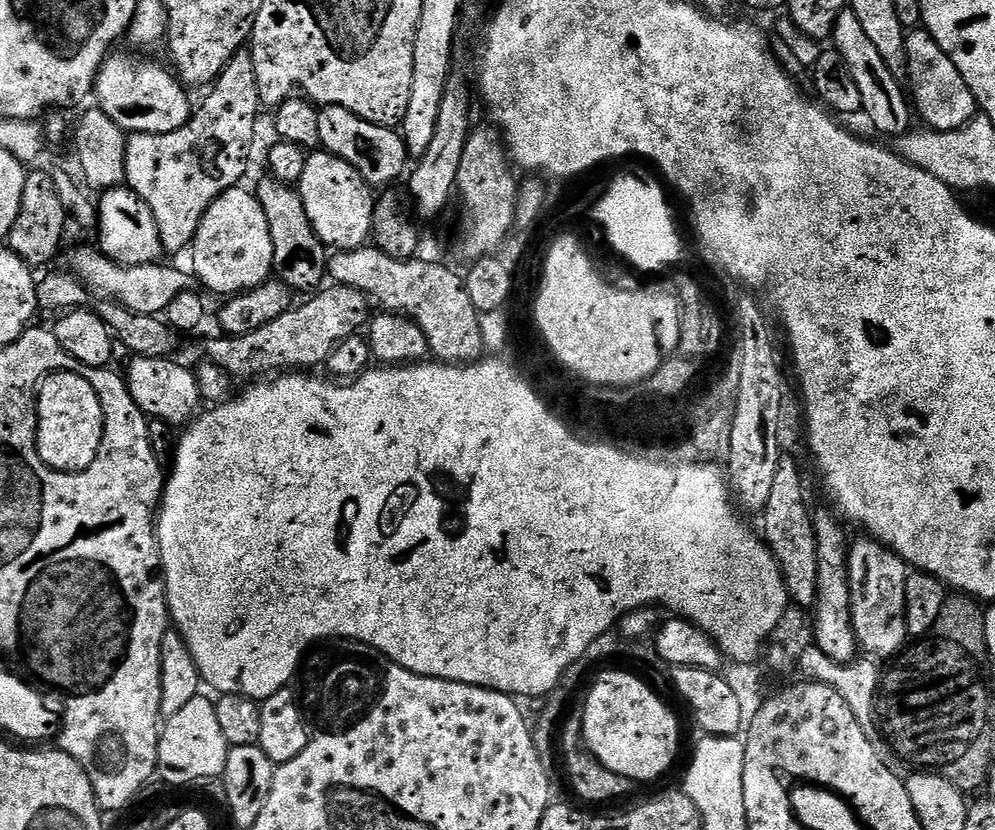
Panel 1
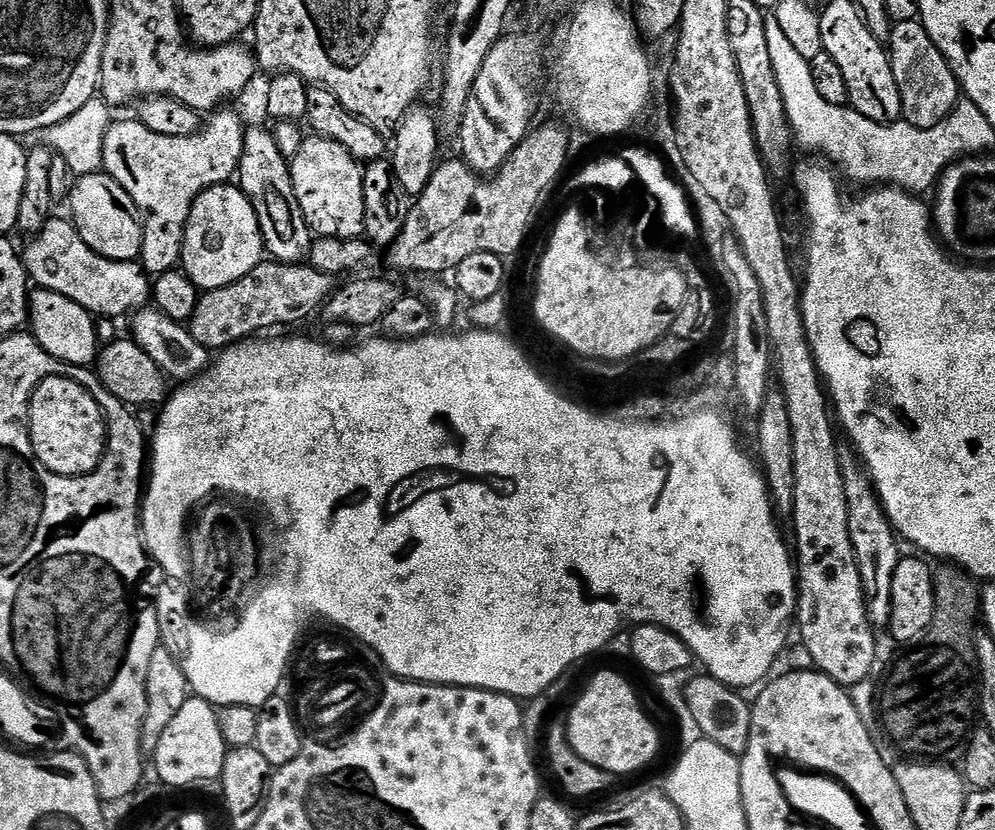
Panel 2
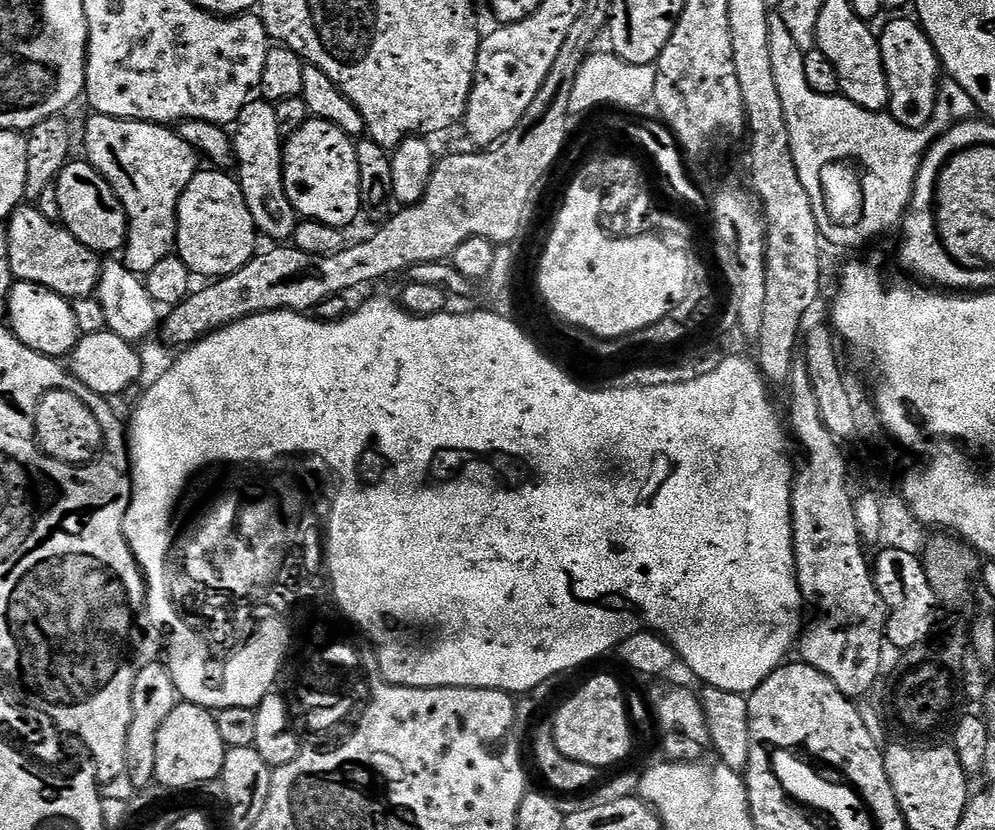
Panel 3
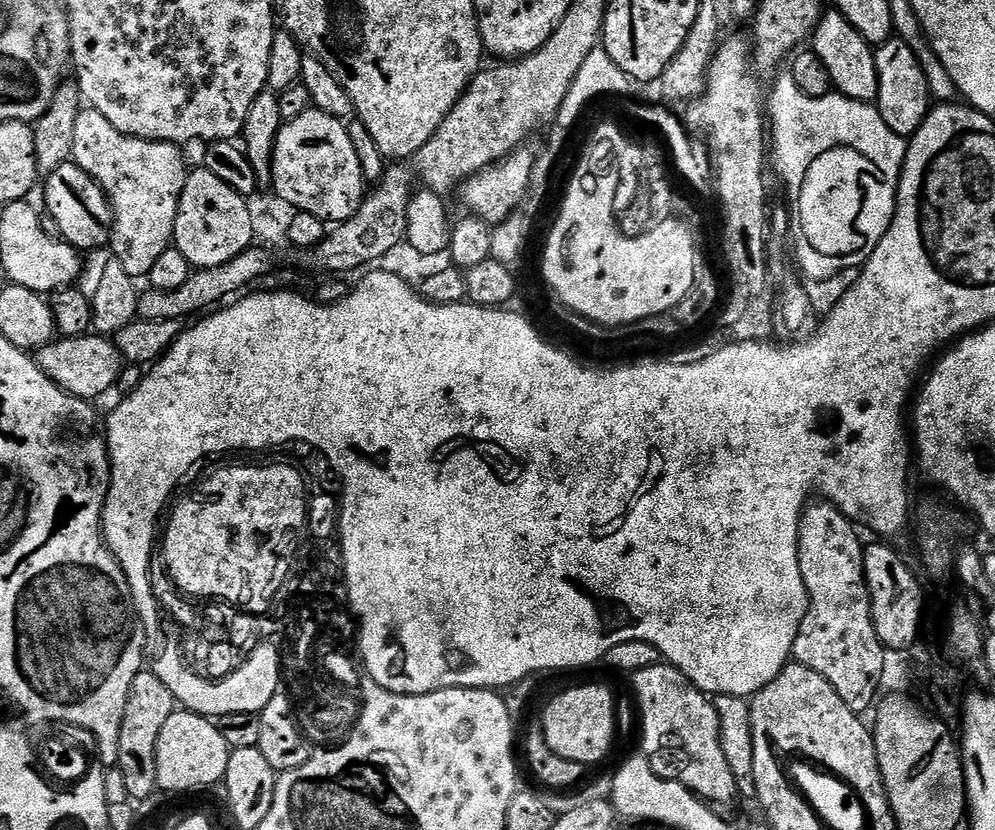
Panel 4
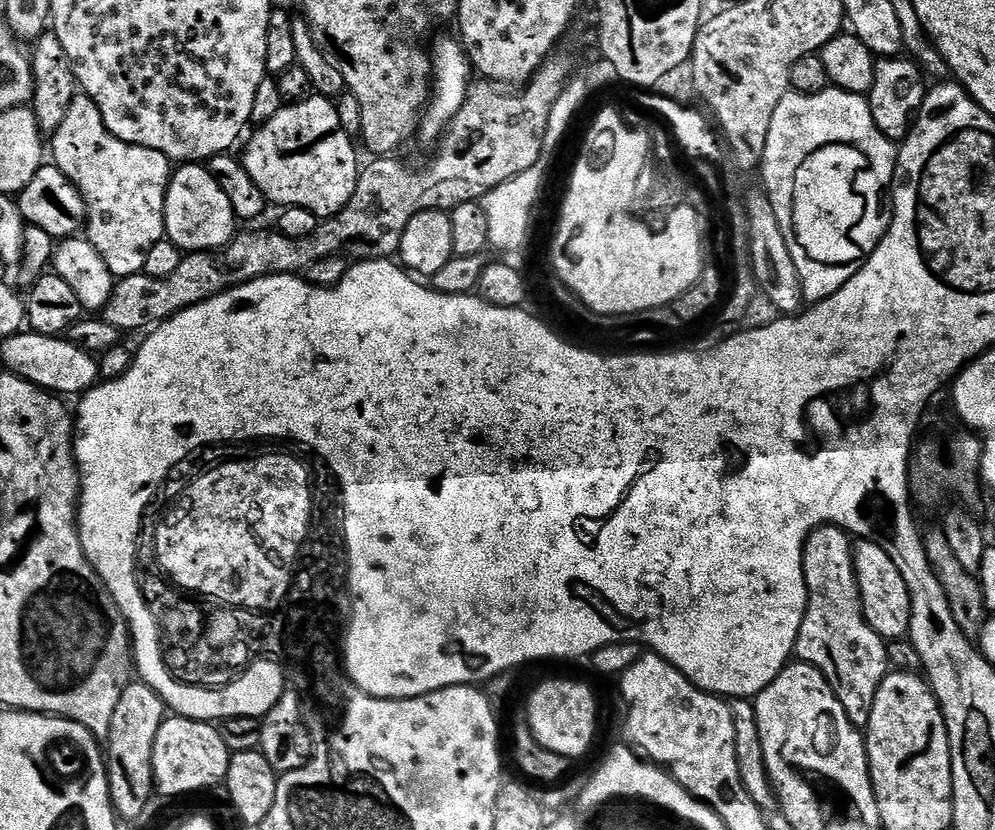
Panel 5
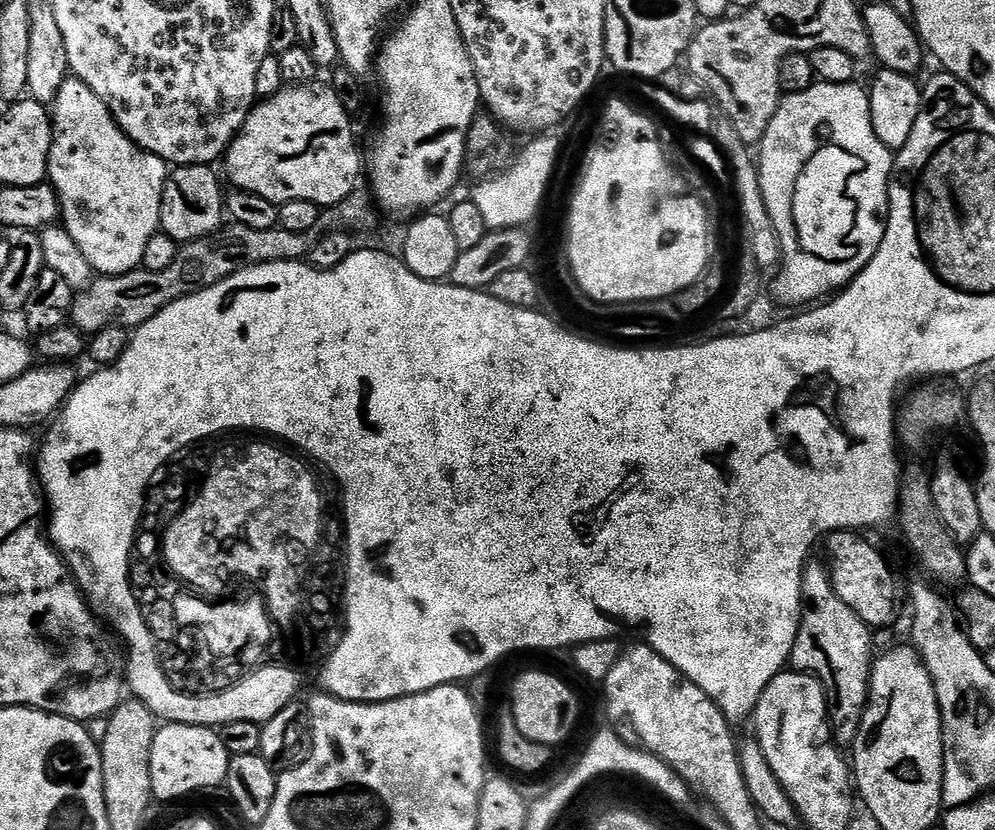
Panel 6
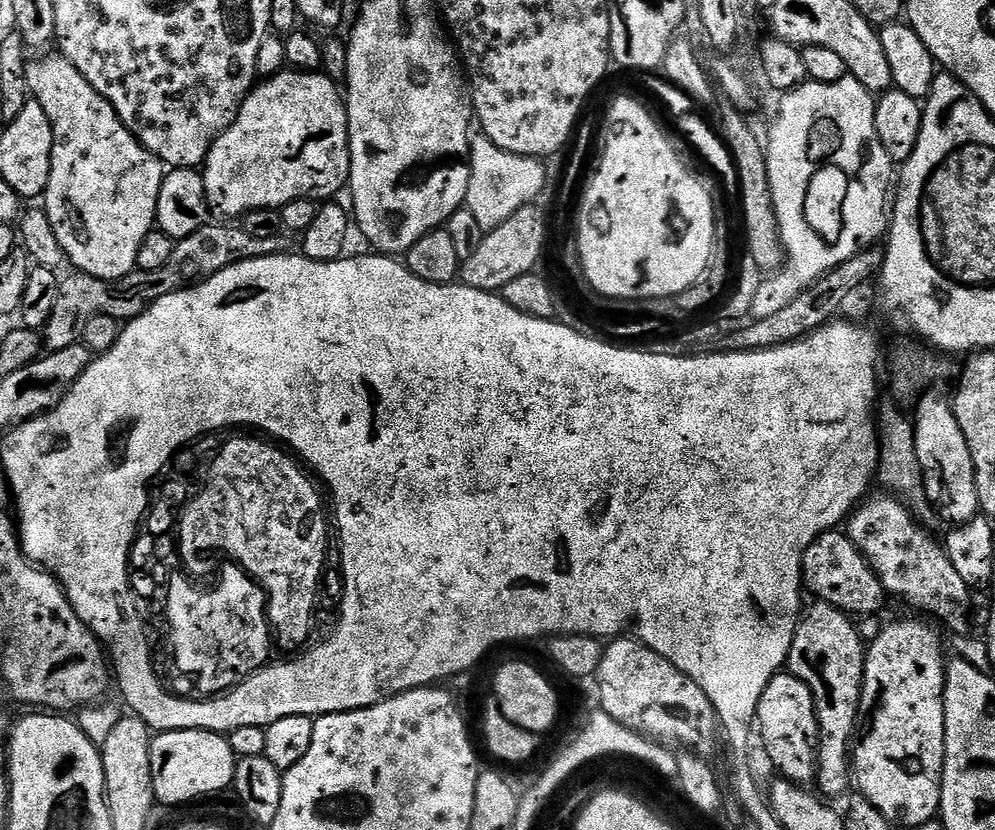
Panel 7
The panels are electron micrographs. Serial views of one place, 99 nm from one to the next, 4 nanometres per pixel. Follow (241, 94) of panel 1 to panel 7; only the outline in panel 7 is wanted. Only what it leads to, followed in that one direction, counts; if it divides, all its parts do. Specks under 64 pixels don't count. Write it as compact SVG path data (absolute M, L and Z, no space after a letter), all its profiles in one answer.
M63 54L41 55L27 65L28 91L46 110L54 134L50 158L50 182L42 197L42 210L54 226L58 246L62 246L64 259L78 272L94 278L117 280L137 271L138 249L142 238L154 231L158 194L166 175L166 165L150 150L140 144L125 124L120 121L114 106L76 69Z

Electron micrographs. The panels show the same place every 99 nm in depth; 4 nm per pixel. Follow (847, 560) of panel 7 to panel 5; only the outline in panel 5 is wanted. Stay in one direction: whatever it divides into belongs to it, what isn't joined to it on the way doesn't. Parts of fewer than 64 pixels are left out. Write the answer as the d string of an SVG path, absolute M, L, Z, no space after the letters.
M857 539L852 549L856 581L860 591L860 601L864 607L866 622L885 642L904 640L910 626L910 590L906 590L906 581L898 566L886 555L886 550L869 540Z

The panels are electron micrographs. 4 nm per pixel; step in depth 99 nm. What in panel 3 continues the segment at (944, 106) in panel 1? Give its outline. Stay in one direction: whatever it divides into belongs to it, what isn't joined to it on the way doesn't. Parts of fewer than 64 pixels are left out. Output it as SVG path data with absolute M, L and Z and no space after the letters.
M912 18L890 21L878 39L888 83L887 111L904 128L925 128L934 114L935 96L942 77L940 57L924 29Z

